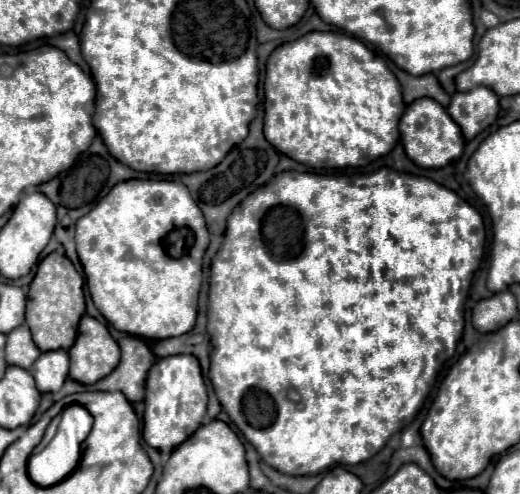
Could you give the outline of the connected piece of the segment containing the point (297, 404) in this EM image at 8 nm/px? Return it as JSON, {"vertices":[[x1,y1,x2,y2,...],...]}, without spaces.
{"vertices":[[382,168,368,176,316,176,312,172,300,174,292,170,274,176,228,216,224,242,210,264,208,334,212,354,208,376,222,408,256,452,262,454,262,460,288,476,318,474,334,464,360,464,372,458,392,434,415,420,436,382,440,367,454,355,464,330,463,304,482,254,484,224,478,210,464,202,456,192,430,178,390,168]]}

